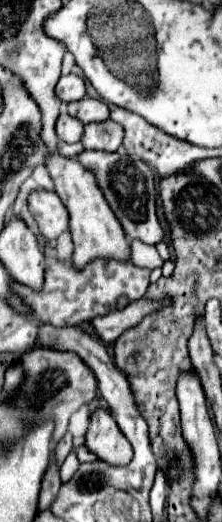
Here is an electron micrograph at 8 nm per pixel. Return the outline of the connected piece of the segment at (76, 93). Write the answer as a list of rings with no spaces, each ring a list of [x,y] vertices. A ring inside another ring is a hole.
[[[66,75],[66,77],[60,77],[58,85],[56,85],[56,95],[70,103],[70,101],[78,101],[84,97],[84,79],[78,77],[78,75]]]

